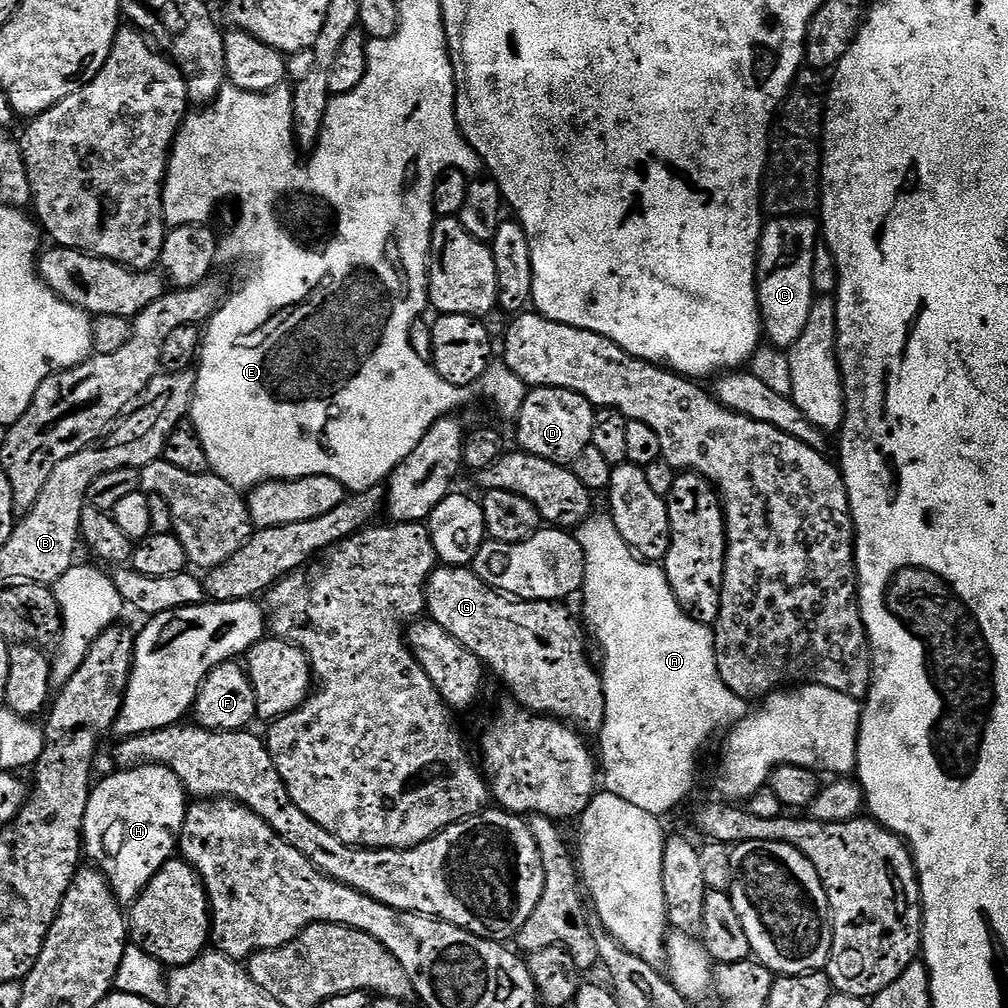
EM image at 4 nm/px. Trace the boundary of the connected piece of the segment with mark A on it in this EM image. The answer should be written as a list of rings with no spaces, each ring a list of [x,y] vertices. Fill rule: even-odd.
[[[591,513],[583,523],[577,525],[573,536],[583,552],[583,586],[580,591],[582,598],[582,622],[596,635],[600,648],[604,651],[604,668],[602,667],[602,679],[604,681],[604,722],[600,725],[598,739],[600,739],[600,752],[598,748],[598,760],[602,765],[602,784],[607,791],[614,793],[618,798],[630,802],[630,806],[638,806],[638,810],[646,810],[651,816],[663,817],[664,812],[676,808],[688,796],[692,783],[696,780],[696,759],[700,751],[708,744],[708,739],[715,732],[723,733],[725,730],[744,719],[750,711],[749,701],[743,696],[734,694],[722,682],[722,674],[718,670],[716,661],[716,638],[713,629],[706,624],[700,624],[694,618],[690,618],[678,606],[678,602],[672,593],[672,587],[663,567],[656,562],[641,559],[632,548],[629,547],[618,528],[614,525],[611,513]]]

